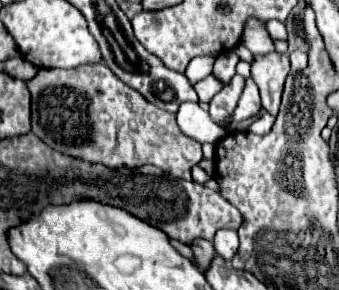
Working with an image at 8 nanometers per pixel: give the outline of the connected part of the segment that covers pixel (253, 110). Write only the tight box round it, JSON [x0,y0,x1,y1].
[222,78,261,129]

